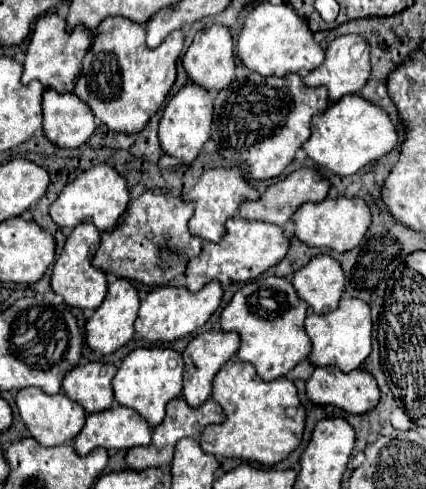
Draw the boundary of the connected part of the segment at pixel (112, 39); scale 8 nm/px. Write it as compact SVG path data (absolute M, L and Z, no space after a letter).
M124 16L106 18L106 22L98 26L94 42L82 60L82 72L74 94L86 102L94 118L112 132L142 132L148 120L164 104L166 94L176 80L176 60L184 42L182 30L174 30L154 50L144 46L144 36L146 30Z

